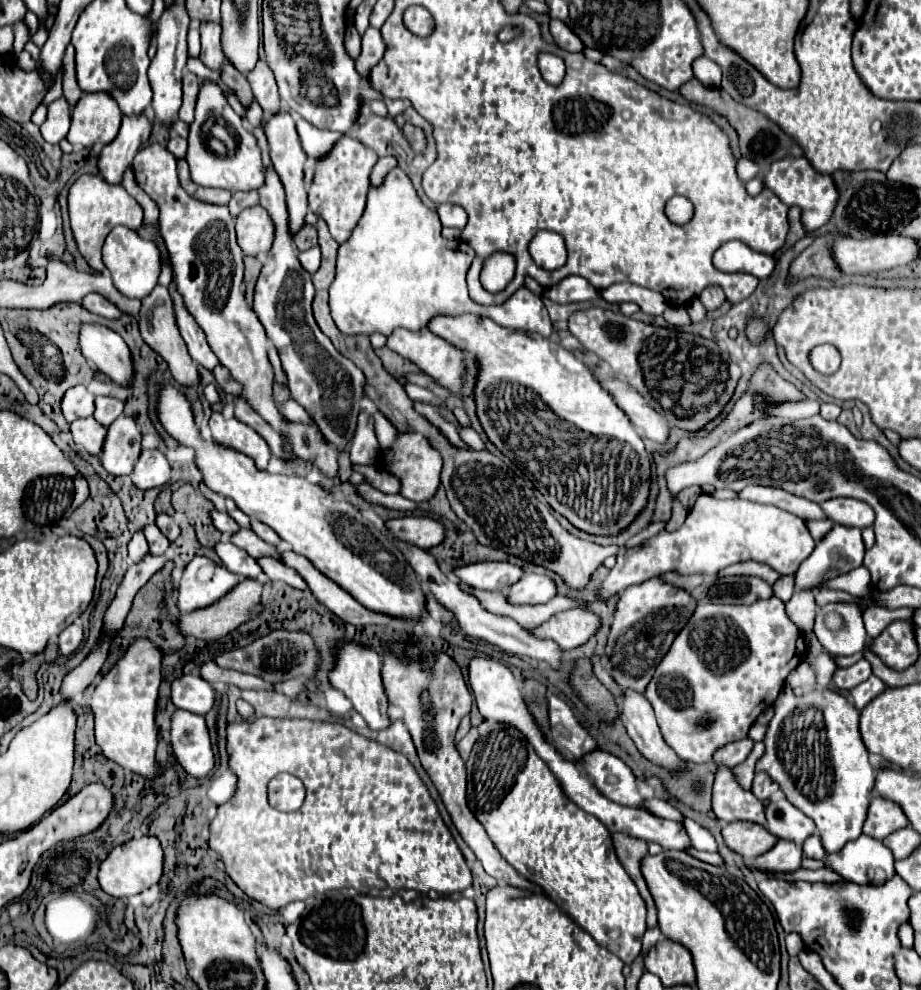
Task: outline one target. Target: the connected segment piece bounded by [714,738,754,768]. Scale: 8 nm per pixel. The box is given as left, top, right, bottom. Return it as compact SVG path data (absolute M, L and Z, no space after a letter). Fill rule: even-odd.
M746 738L744 742L740 740L740 742L734 742L734 744L728 744L728 746L724 746L724 748L714 756L714 762L716 762L716 764L722 762L722 764L734 768L734 766L742 764L742 762L748 758L748 754L752 752L752 746L754 746L754 742L752 742L750 738Z

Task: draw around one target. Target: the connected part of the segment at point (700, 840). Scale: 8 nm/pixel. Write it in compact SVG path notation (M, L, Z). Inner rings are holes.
M688 818L684 822L684 828L688 830L688 836L692 838L692 848L706 850L706 852L716 852L716 848L718 848L716 840L712 838L712 834L706 828L702 828L700 824L696 824L696 822L688 820Z

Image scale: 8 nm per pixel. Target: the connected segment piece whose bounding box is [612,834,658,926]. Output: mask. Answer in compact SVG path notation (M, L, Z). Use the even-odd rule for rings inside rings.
M612 834L612 838L614 838L614 848L616 848L616 854L618 854L622 866L626 868L630 878L636 882L636 886L648 906L648 926L656 926L656 922L658 922L656 920L656 904L654 904L654 898L652 898L652 894L646 886L646 880L640 872L640 862L648 854L646 842L632 838L632 836L624 836L624 834Z

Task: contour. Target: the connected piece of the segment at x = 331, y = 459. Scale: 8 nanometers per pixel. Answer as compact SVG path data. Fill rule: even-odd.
M148 144L142 148L136 154L132 168L140 188L160 208L160 228L174 270L174 286L182 296L186 310L204 330L212 352L218 356L220 364L230 370L230 376L244 386L244 398L248 404L252 404L252 408L256 408L256 412L290 442L294 454L312 462L326 478L336 478L336 448L320 436L320 430L314 424L286 420L272 400L274 370L266 354L268 338L264 326L244 298L244 254L236 242L234 218L230 216L228 206L206 204L186 194L176 176L176 158L160 144Z

